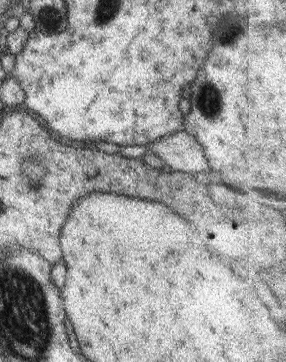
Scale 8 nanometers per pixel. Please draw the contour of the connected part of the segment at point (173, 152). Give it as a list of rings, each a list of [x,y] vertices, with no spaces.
[[[183,129],[153,140],[146,148],[175,171],[207,171],[201,145]]]

